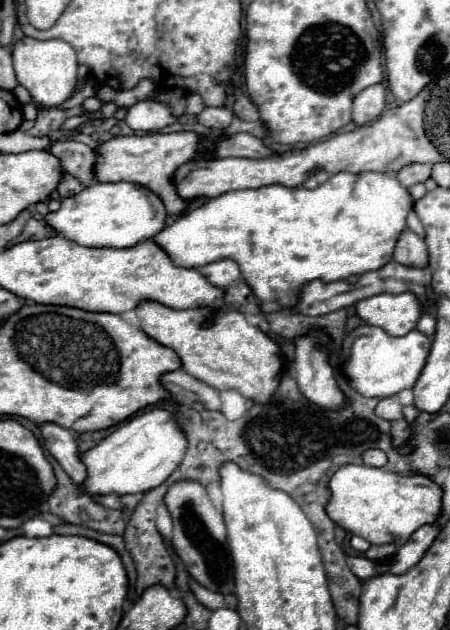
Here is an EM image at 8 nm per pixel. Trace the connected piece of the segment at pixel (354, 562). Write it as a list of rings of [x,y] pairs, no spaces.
[[[359,554],[359,556],[347,556],[347,564],[349,564],[349,568],[355,572],[355,576],[361,578],[361,580],[371,578],[371,576],[377,574],[373,560],[369,560],[369,558],[361,556],[361,554]]]

